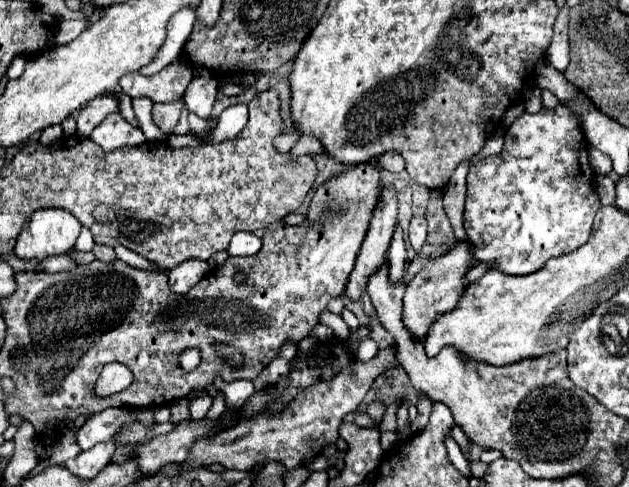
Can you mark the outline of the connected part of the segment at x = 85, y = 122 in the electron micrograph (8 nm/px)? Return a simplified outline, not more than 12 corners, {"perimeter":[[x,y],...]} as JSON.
{"perimeter":[[104,92],[78,116],[78,134],[92,130],[112,112],[118,96]]}

